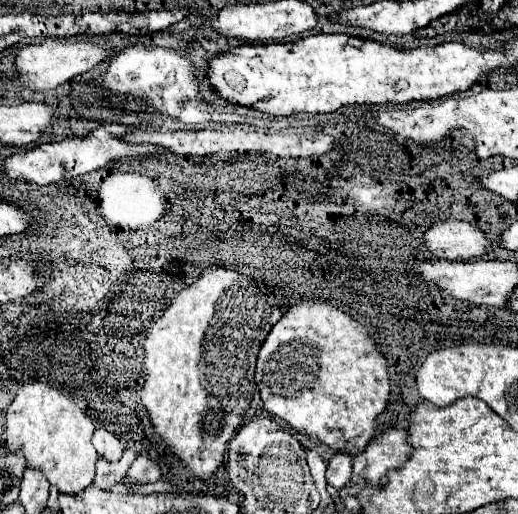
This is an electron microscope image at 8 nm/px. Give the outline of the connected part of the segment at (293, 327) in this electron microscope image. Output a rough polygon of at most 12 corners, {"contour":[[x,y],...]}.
{"contour":[[323,299],[259,351],[265,409],[351,455],[391,393],[369,329]]}

